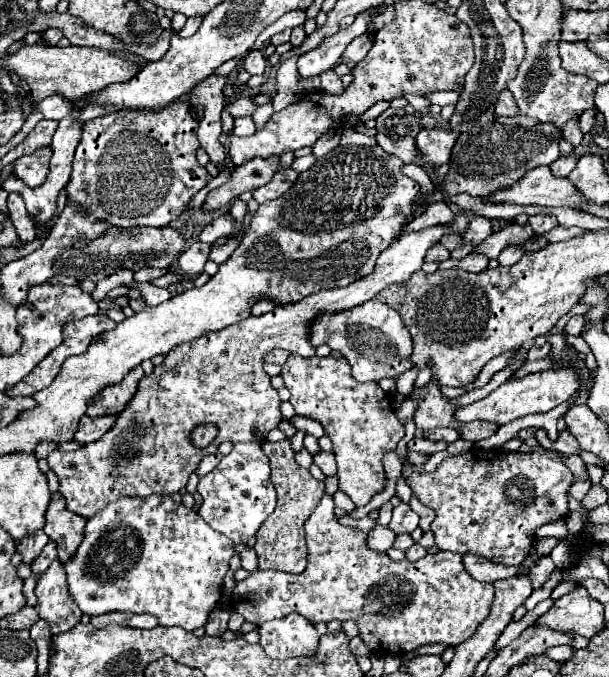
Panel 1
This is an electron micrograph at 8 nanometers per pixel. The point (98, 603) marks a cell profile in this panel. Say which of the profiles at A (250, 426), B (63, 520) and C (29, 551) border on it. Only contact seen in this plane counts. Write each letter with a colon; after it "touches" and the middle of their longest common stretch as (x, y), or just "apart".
A: touches (128, 497)
B: touches (79, 542)
C: apart

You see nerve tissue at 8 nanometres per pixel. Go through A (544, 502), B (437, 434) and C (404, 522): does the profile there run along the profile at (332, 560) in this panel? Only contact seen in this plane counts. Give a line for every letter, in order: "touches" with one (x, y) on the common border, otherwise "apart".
A: touches (452, 551)
B: apart
C: apart

